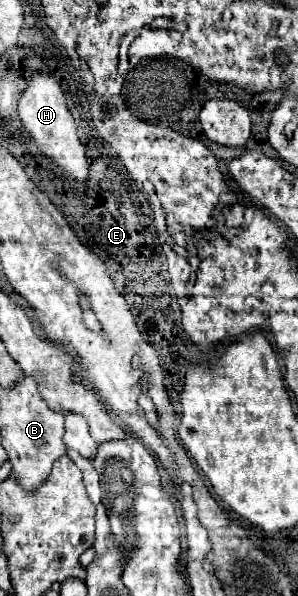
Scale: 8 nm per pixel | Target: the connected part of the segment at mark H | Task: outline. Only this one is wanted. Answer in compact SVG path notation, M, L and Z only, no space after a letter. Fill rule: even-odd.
M35 72L28 82L28 88L24 90L20 98L20 118L28 134L34 138L36 146L58 166L72 176L76 182L86 182L88 180L88 158L84 154L84 144L80 142L76 134L76 124L74 118L68 110L66 96L59 83L55 80L52 73Z

